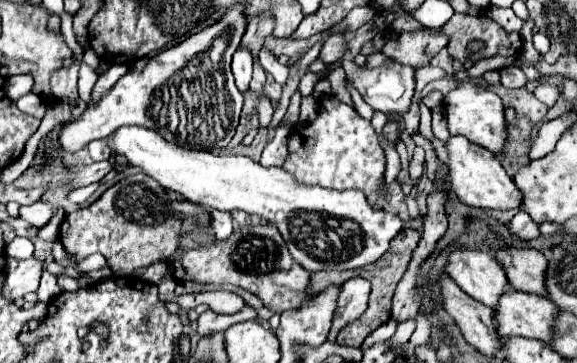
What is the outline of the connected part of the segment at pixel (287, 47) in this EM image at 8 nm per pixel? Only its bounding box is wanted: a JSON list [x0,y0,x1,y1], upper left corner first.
[265,30,331,57]

